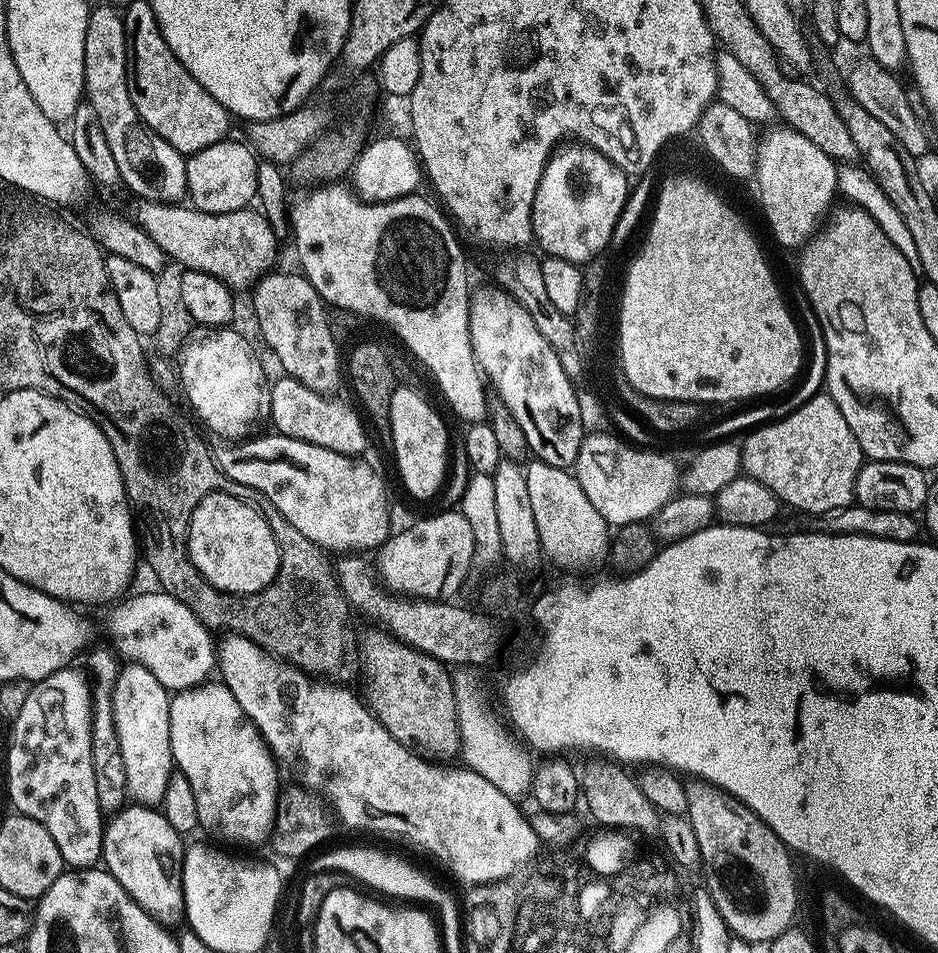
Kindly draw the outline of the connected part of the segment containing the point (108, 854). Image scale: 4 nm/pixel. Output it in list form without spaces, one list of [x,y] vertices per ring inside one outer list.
[[[125,806],[111,820],[112,825],[104,828],[103,867],[157,924],[181,922],[185,915],[183,858],[186,849],[182,836],[170,826],[162,811],[150,806]]]

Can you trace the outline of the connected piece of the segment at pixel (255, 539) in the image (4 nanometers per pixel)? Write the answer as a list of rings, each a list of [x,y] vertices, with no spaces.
[[[211,492],[198,502],[188,527],[188,558],[192,567],[198,569],[202,578],[210,582],[220,592],[233,592],[236,596],[249,596],[252,592],[261,592],[280,569],[280,551],[278,542],[268,525],[268,518],[261,509],[251,505],[247,500],[239,500],[225,492]]]

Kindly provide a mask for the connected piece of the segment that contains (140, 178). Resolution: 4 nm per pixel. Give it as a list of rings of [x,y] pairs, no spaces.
[[[93,7],[88,14],[84,96],[96,115],[100,130],[106,138],[106,146],[114,156],[114,162],[118,162],[124,188],[136,196],[141,196],[148,204],[179,205],[188,190],[185,157],[145,124],[140,123],[140,116],[134,110],[134,102],[130,102],[124,22],[121,13],[112,8]]]

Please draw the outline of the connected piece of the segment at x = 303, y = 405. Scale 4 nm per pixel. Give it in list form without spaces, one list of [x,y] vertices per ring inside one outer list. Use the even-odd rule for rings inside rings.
[[[280,378],[271,385],[272,411],[270,424],[282,436],[289,436],[302,442],[310,442],[314,446],[322,446],[326,450],[341,452],[344,456],[359,457],[367,446],[369,437],[361,417],[356,416],[344,404],[335,404],[332,398],[314,392],[302,382],[291,378]]]

